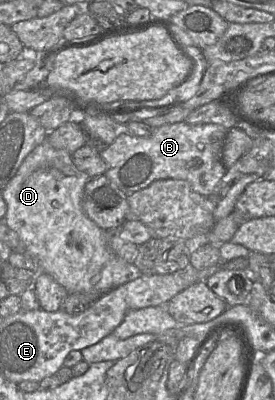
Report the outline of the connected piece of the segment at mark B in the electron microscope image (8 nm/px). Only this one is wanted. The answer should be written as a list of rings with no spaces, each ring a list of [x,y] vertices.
[[[185,121],[154,129],[149,137],[121,132],[100,155],[106,163],[105,175],[127,196],[160,179],[177,179],[189,183],[192,190],[209,197],[226,173],[223,145],[228,129],[219,124],[191,125]]]

